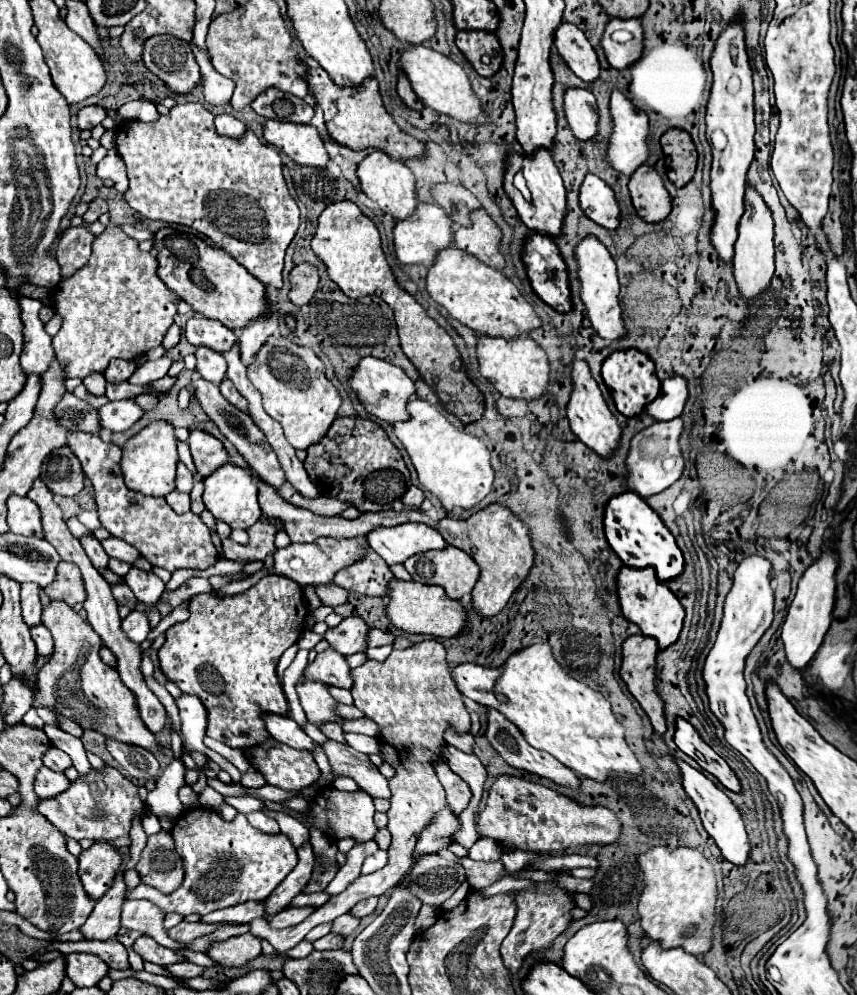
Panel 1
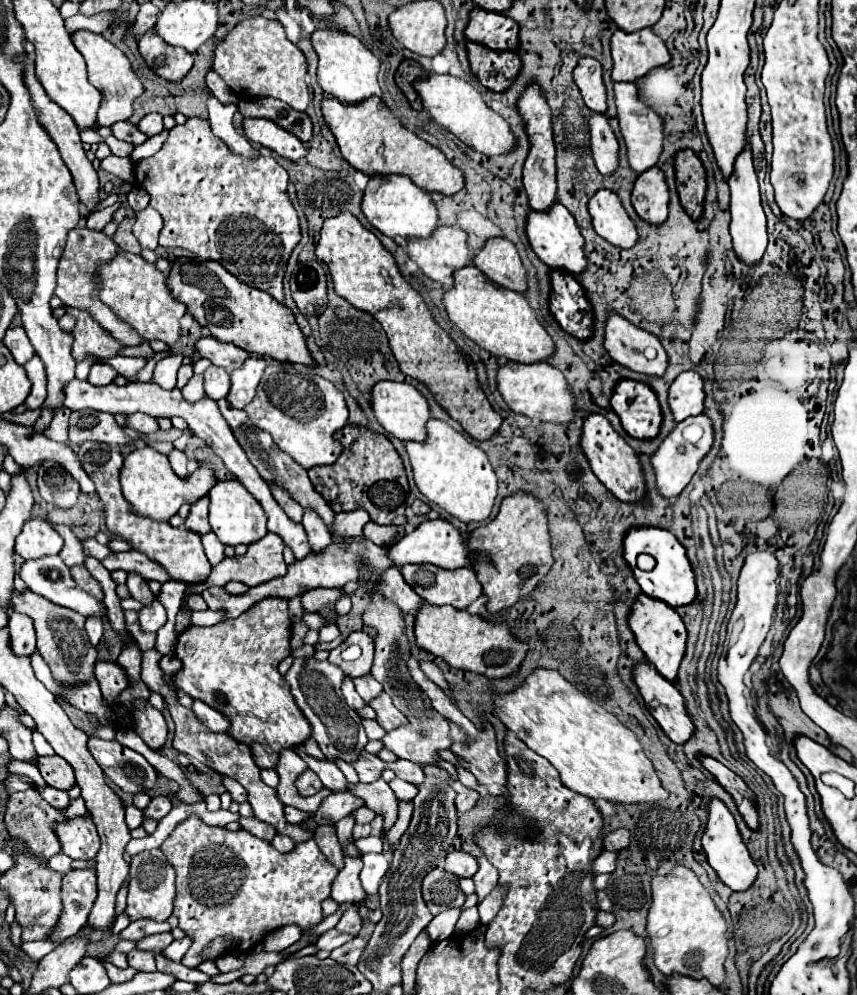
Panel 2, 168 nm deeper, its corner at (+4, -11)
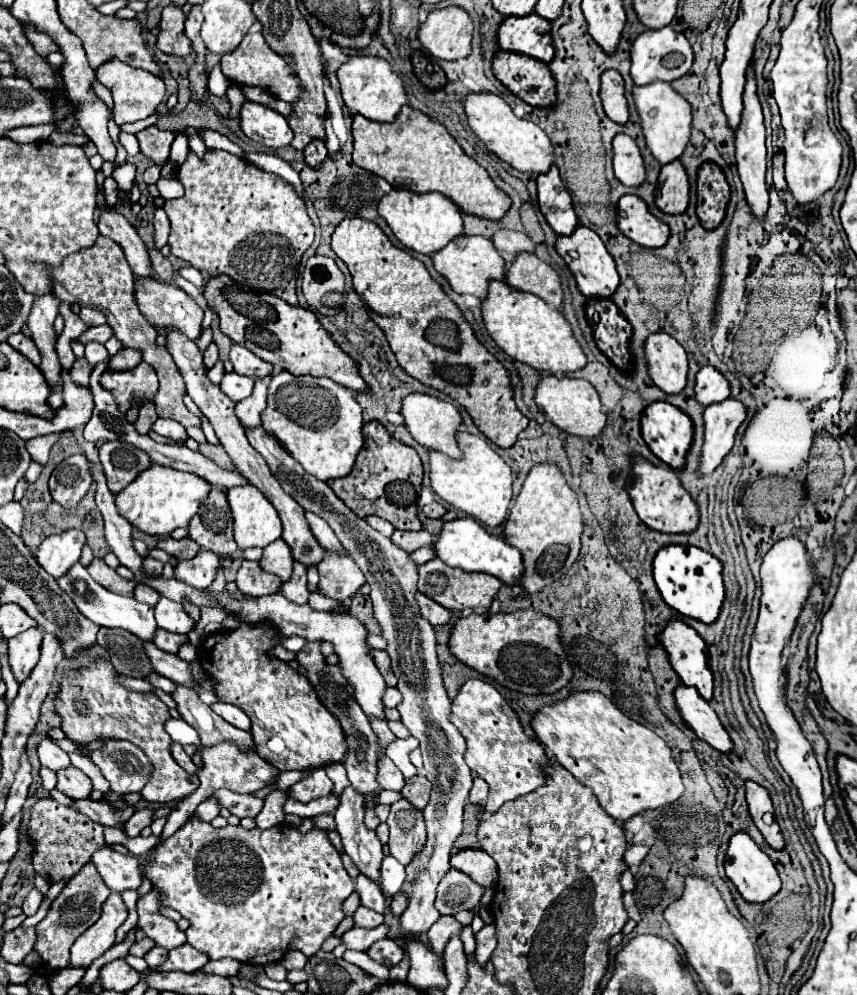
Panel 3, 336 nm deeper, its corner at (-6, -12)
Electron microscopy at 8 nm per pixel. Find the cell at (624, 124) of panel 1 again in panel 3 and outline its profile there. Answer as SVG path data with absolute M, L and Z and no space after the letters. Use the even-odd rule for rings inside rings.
M651 82L647 86L635 86L633 100L641 118L641 130L643 130L647 148L651 150L653 158L659 164L669 164L677 160L683 154L685 144L689 142L689 132L691 132L689 102L683 96L679 96L667 82Z

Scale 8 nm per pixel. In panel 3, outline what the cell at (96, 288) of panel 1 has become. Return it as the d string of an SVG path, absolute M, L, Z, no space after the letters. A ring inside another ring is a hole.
M135 278L135 302L143 312L143 316L147 318L147 322L153 324L155 328L161 328L161 330L177 328L181 334L189 336L191 340L195 340L201 332L203 308L175 284L167 284L155 278Z

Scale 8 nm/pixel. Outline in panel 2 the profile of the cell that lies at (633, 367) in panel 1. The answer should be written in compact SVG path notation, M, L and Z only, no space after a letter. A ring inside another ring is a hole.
M623 379L617 383L611 405L619 415L623 429L635 439L655 439L659 435L663 413L655 391L639 381Z

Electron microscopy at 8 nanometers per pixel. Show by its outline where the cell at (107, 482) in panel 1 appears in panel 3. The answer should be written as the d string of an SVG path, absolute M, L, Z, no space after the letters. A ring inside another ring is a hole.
M105 442L99 448L99 460L107 478L107 486L113 494L119 494L127 484L135 480L139 472L149 468L151 458L139 450L131 448L131 444L125 442Z

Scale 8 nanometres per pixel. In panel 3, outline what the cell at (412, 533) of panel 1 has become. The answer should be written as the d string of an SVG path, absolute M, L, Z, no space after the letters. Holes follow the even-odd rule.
M455 518L451 522L445 522L439 532L437 542L433 542L433 550L435 550L435 556L441 558L447 566L461 568L467 572L487 572L487 574L497 576L509 586L515 586L523 574L521 552L505 544L503 538L489 534L473 518Z

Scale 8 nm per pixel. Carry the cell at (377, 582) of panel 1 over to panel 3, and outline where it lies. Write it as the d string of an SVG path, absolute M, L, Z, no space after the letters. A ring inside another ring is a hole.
M417 592L417 594L415 594L415 600L417 600L419 608L421 608L421 616L423 616L425 620L429 620L433 626L435 626L435 624L445 624L445 622L449 620L451 612L449 612L447 608L439 606L437 602L433 602L431 598L423 596L421 592Z

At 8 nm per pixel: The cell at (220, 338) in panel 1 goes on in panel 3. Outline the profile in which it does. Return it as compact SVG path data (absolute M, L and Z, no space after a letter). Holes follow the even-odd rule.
M233 344L229 350L229 360L233 364L233 370L243 376L269 376L273 370L273 364L263 362L253 352L249 352L245 346Z

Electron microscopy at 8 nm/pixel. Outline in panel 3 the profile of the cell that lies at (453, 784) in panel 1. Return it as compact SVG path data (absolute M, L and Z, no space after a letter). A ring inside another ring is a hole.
M475 778L473 788L471 788L471 796L469 796L471 804L485 804L485 800L487 800L487 792L489 792L487 782L481 780L481 778Z

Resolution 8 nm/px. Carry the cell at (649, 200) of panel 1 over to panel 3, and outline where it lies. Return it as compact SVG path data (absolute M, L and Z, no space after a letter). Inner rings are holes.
M673 160L661 168L657 208L665 214L683 214L689 204L689 180L679 160Z

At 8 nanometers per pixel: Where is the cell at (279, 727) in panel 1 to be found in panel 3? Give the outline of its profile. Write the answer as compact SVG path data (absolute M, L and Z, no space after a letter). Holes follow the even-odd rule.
M351 786L343 790L341 804L335 812L335 824L337 832L341 834L345 854L353 860L361 874L379 882L379 868L383 860L381 842L373 830L365 828L363 796L359 796L359 792L355 792Z

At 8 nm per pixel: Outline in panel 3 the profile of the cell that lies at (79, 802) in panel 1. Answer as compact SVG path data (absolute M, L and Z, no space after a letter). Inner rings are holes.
M105 844L91 856L91 862L95 864L105 884L115 892L123 892L127 888L139 888L141 884L139 860L133 854L123 856L115 852L109 844Z

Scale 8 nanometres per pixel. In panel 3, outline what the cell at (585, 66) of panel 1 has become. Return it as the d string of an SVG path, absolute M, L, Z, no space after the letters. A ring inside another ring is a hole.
M607 70L601 76L601 102L605 114L619 124L625 124L629 120L627 100L623 96L623 78L617 70Z

